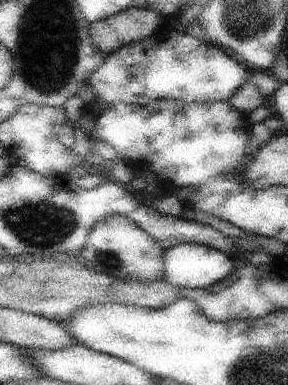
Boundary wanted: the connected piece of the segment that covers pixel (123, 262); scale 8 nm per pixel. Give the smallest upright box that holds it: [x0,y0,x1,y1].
[80,215,165,283]

